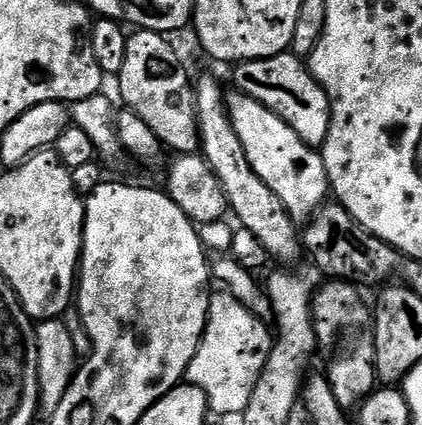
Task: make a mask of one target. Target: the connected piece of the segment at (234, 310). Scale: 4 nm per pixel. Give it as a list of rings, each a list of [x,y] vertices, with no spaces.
[[[213,294],[208,300],[208,324],[184,379],[206,393],[209,406],[228,405],[239,400],[243,408],[250,405],[254,385],[266,365],[274,339],[271,334],[268,336],[270,327],[265,320],[250,314],[231,295],[220,294]]]

